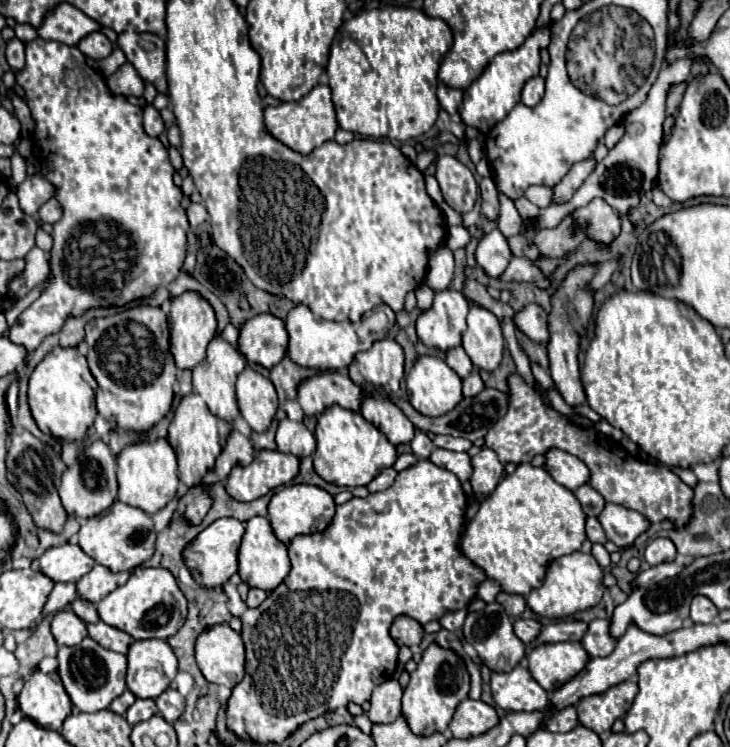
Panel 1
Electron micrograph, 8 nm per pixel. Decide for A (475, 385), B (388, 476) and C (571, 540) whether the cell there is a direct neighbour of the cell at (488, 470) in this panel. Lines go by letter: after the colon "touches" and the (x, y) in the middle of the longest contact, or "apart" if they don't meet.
A: apart
B: apart
C: touches (495, 486)

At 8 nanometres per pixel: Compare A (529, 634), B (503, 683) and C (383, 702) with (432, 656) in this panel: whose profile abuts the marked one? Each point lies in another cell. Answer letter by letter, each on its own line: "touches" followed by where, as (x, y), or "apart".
A: apart
B: apart
C: touches (401, 700)

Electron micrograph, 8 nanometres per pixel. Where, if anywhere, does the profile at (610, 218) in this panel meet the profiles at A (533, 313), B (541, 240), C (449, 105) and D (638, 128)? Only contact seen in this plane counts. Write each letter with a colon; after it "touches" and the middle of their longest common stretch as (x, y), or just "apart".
A: apart
B: touches (576, 229)
C: apart
D: touches (594, 199)

